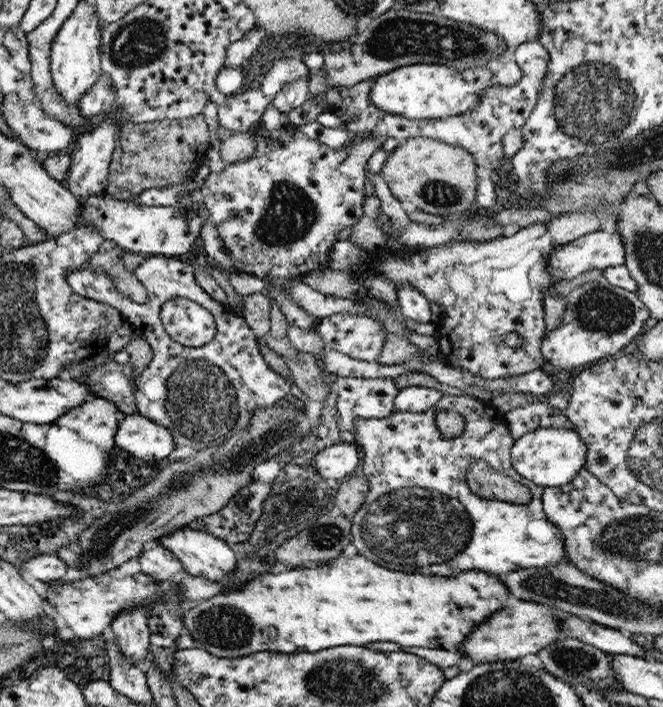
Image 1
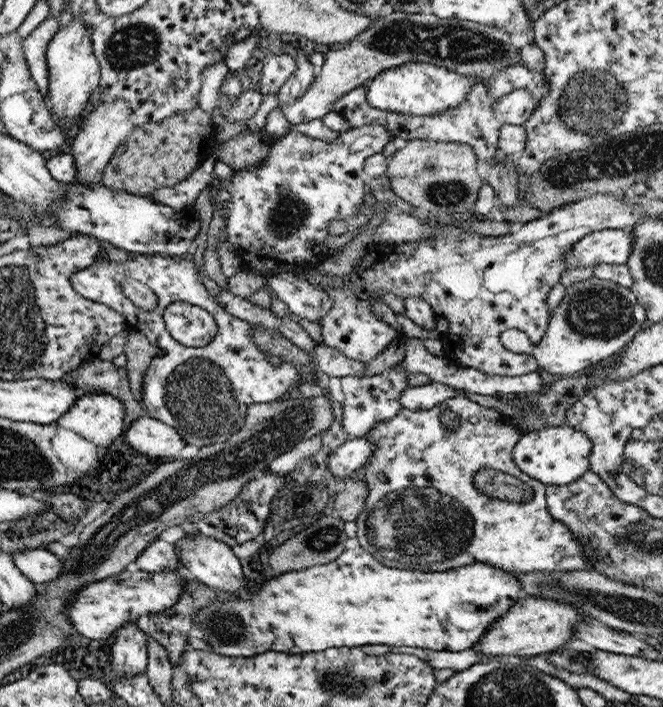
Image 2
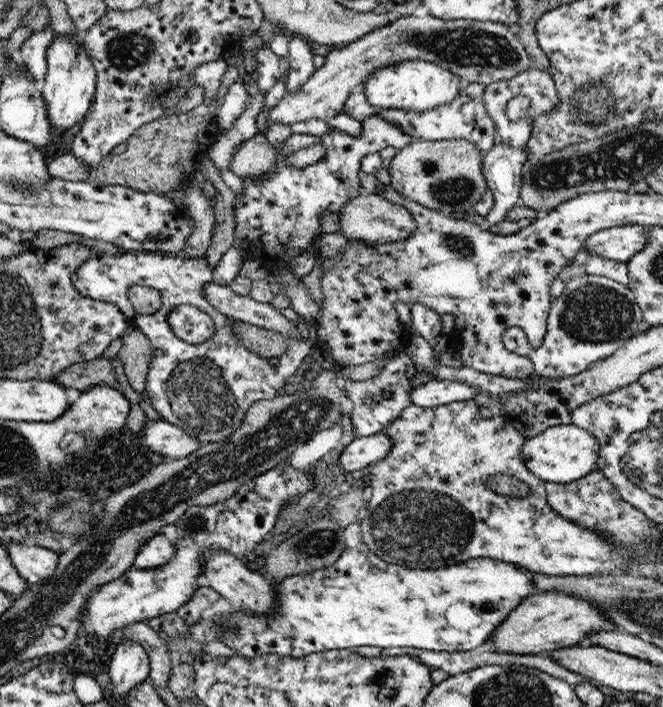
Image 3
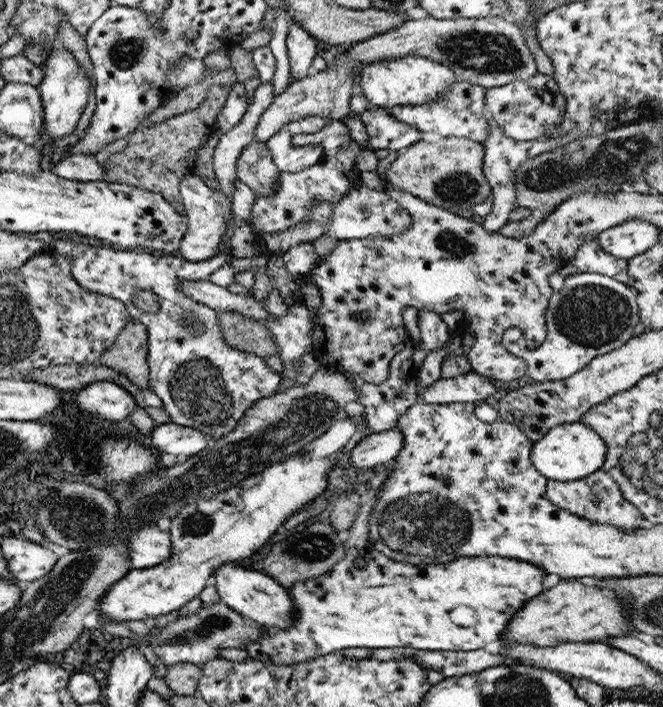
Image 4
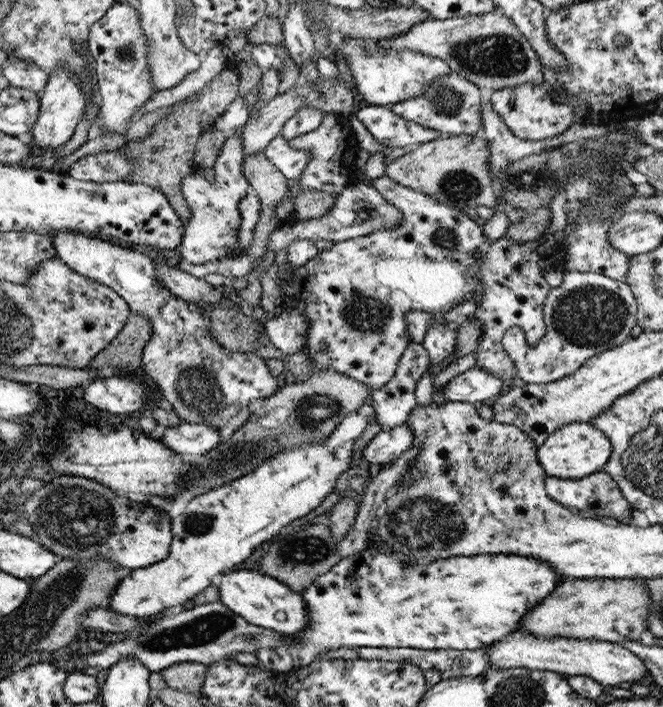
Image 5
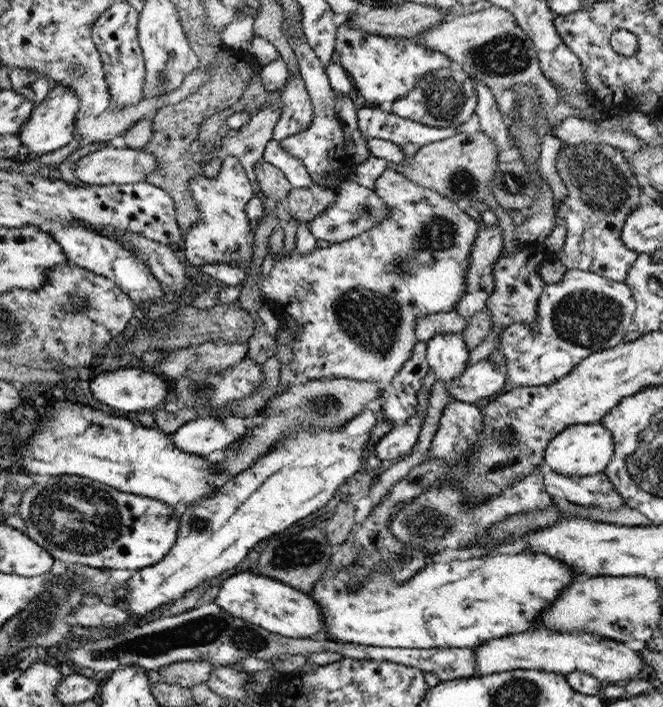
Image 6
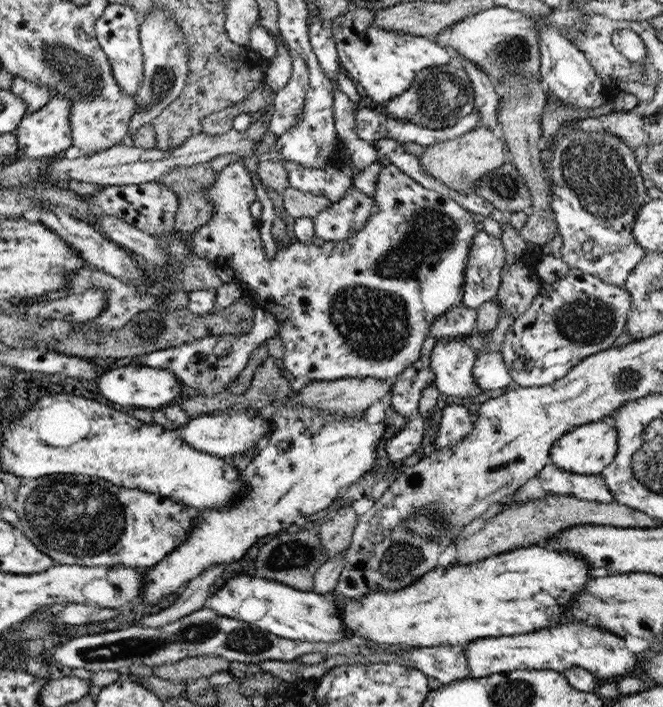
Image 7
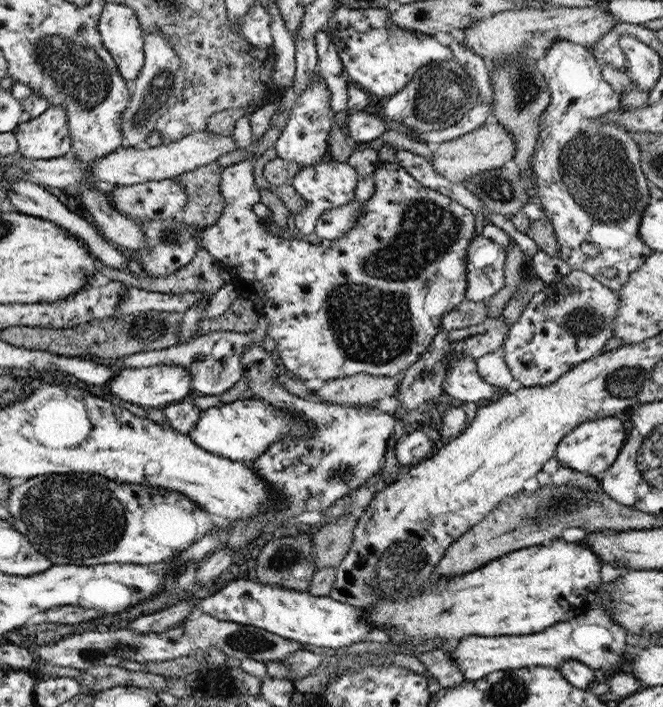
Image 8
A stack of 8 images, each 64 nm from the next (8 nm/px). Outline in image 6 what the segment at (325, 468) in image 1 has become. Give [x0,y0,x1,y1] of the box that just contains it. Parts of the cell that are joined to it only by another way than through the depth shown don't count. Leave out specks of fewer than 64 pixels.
[373,389,427,464]

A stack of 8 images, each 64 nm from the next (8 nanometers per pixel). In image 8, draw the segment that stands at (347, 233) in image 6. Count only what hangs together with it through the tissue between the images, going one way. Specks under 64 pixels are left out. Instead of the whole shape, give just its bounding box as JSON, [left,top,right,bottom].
[313,200,362,240]

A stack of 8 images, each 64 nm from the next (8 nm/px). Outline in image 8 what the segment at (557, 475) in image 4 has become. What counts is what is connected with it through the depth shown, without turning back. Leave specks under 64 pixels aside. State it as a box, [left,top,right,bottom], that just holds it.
[553,412,627,475]

